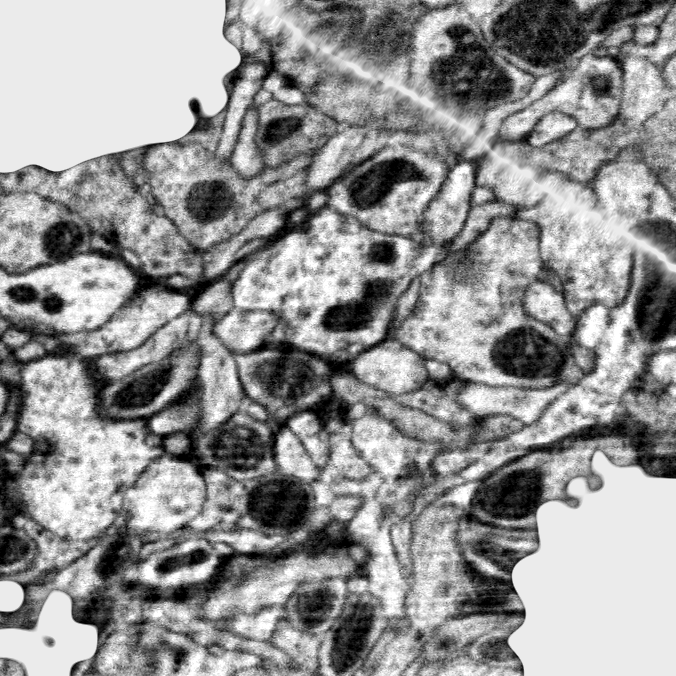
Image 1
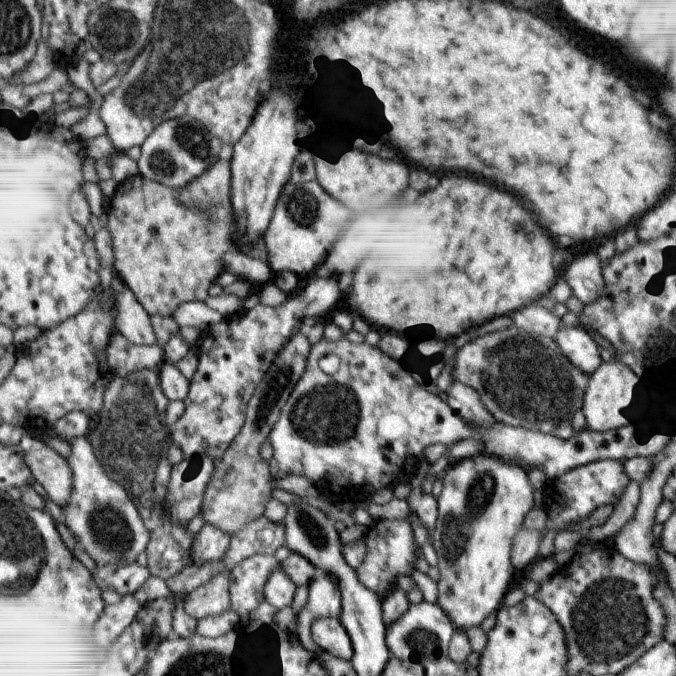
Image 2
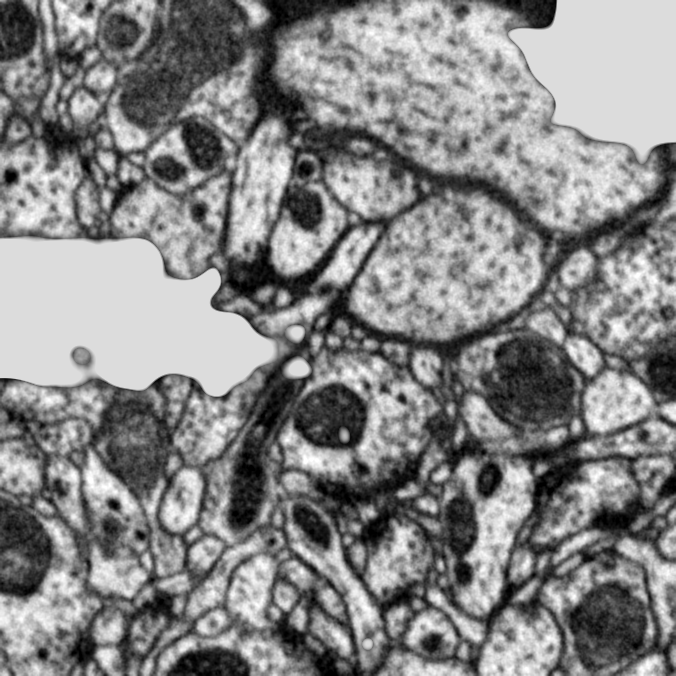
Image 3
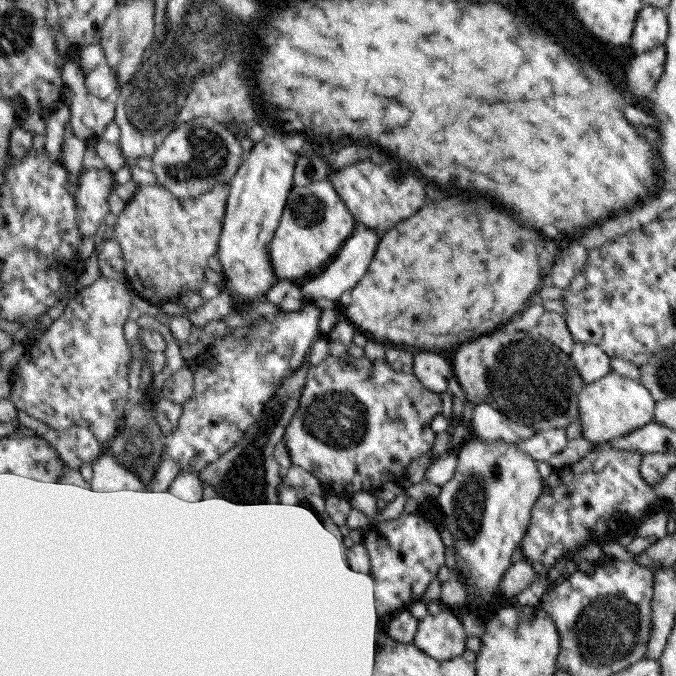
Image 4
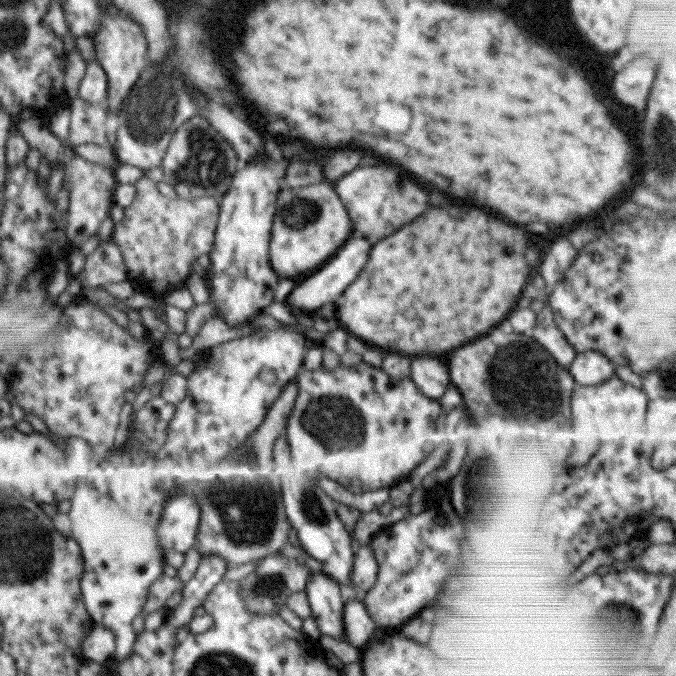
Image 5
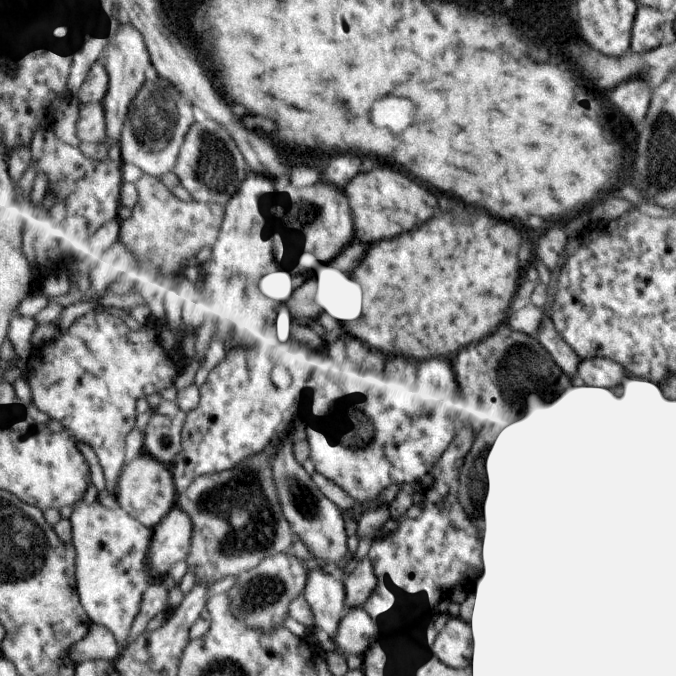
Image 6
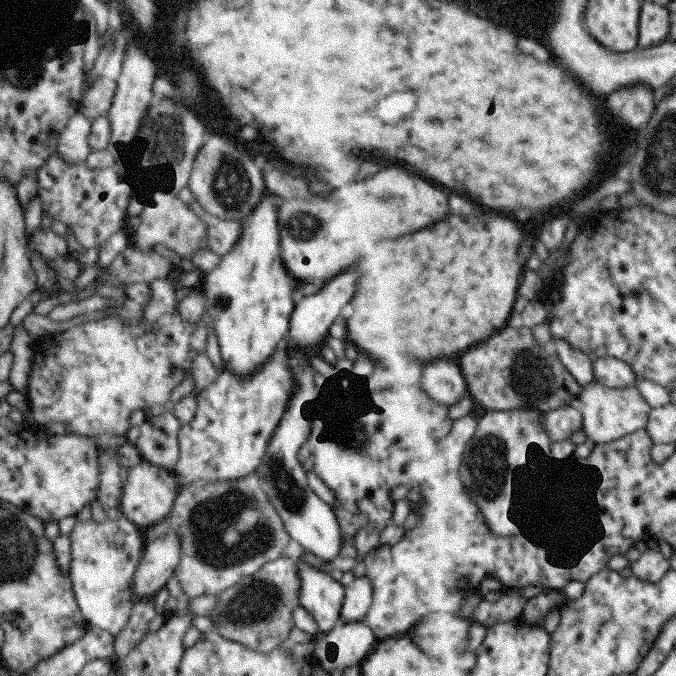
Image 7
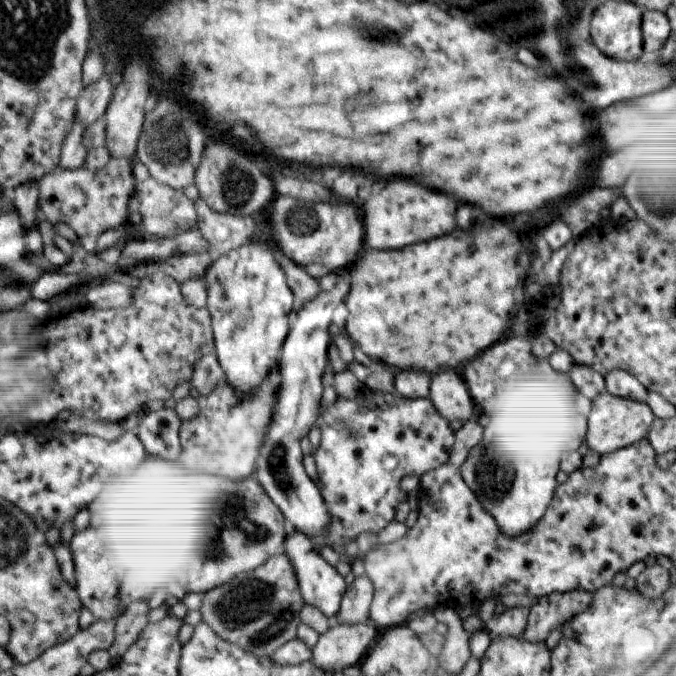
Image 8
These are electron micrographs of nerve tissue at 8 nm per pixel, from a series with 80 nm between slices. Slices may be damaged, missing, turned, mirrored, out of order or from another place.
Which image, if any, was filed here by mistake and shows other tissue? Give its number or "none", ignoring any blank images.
1

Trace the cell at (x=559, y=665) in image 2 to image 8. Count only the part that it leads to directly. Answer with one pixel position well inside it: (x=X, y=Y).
(x=515, y=675)

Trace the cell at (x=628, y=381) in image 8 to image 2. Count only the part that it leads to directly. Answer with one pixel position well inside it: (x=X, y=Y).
(x=577, y=343)

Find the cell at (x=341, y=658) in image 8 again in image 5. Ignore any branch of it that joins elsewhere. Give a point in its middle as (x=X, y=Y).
(x=360, y=626)

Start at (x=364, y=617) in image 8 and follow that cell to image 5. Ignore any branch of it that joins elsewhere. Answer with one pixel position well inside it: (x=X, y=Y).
(x=365, y=576)

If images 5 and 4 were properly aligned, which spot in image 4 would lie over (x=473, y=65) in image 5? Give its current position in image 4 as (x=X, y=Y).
(x=479, y=65)

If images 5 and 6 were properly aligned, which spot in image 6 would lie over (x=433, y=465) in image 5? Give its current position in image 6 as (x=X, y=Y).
(x=432, y=468)

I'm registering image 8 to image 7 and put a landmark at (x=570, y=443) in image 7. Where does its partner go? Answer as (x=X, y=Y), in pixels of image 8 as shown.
(x=571, y=450)

